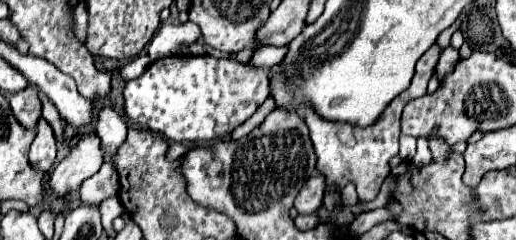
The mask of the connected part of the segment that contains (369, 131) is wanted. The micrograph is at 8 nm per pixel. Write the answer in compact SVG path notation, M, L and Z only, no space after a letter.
M433 45L433 47L429 47L429 51L425 51L425 55L417 61L417 71L415 71L415 77L413 77L413 83L409 85L409 89L405 89L401 95L397 95L397 99L393 99L393 103L389 103L389 107L385 109L385 115L381 115L381 119L377 119L377 123L373 123L373 127L365 127L365 129L355 131L357 145L353 145L353 147L347 147L341 141L341 137L337 133L337 123L329 123L327 119L321 119L321 115L317 115L317 111L309 111L309 107L305 107L305 123L311 131L311 141L315 145L317 169L319 169L319 173L325 175L327 189L345 187L347 183L355 183L361 201L373 201L379 195L381 183L385 181L385 177L391 171L389 159L399 153L401 111L411 99L425 95L429 77L433 75L437 59L439 59L437 53L439 53L439 45Z

